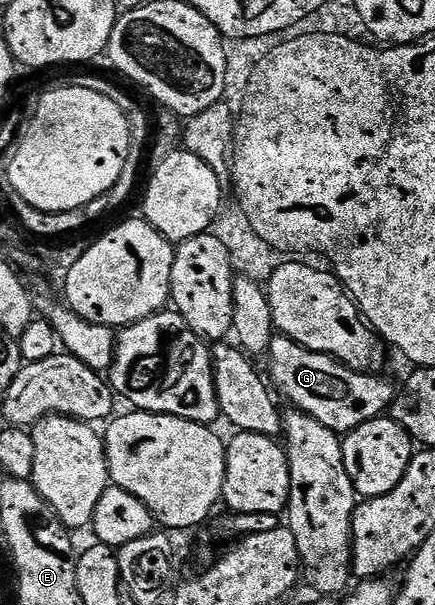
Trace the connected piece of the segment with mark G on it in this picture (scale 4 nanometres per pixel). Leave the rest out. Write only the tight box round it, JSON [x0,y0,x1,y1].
[269,337,397,433]

